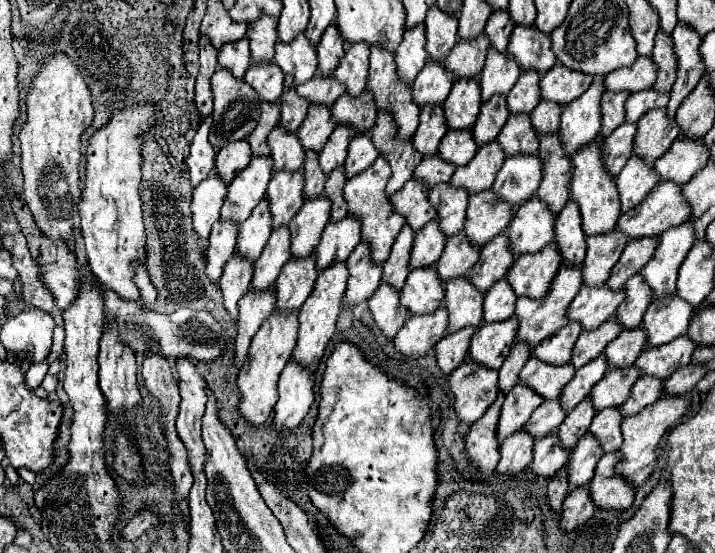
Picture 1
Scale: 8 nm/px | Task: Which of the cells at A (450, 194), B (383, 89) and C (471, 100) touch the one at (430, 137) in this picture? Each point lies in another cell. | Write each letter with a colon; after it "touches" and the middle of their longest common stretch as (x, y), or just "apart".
A: apart
B: touches (418, 122)
C: touches (444, 117)

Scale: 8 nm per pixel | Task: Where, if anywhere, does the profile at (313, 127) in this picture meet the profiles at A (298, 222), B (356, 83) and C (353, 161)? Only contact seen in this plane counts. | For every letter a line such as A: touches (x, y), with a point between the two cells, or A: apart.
A: apart
B: apart
C: apart

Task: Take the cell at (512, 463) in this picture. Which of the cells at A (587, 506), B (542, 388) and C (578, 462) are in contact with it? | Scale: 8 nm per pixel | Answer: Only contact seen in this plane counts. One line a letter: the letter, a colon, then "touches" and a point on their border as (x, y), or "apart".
A: apart
B: apart
C: apart

